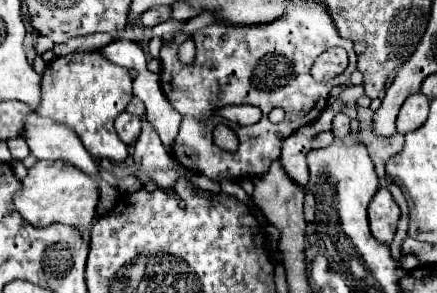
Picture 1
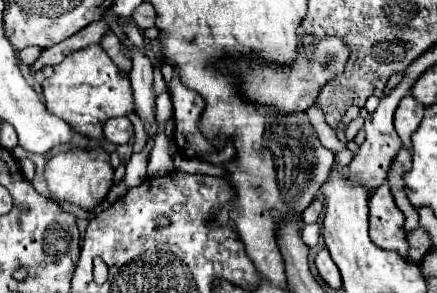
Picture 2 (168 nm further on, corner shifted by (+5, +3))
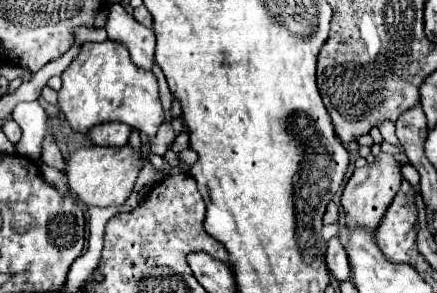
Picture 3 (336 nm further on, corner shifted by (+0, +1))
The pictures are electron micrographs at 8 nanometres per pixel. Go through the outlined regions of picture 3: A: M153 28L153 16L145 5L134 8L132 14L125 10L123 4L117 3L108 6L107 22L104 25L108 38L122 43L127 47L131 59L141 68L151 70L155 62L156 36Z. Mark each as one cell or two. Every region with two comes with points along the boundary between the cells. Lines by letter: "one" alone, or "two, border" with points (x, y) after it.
A: two, border (132, 13), (141, 24), (151, 29)

